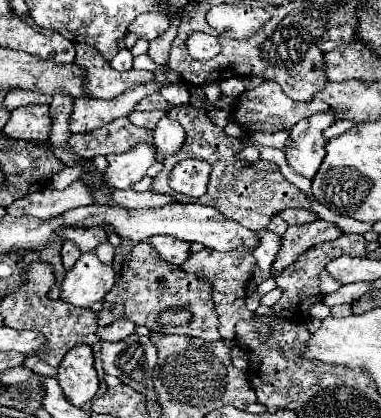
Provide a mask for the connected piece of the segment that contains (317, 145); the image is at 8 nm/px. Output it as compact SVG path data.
M318 112L292 126L290 136L294 144L286 150L286 162L292 166L296 174L308 180L314 178L322 158L326 156L326 138L322 136L322 130L334 122L336 118L332 112Z

